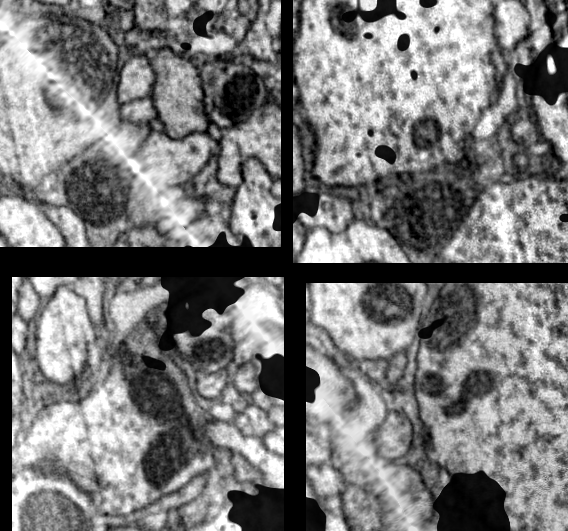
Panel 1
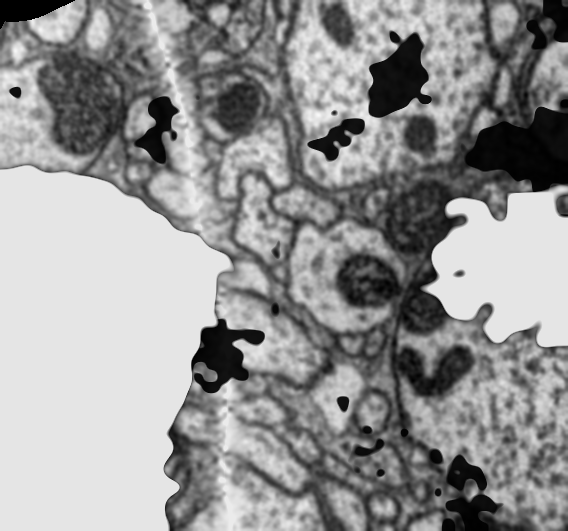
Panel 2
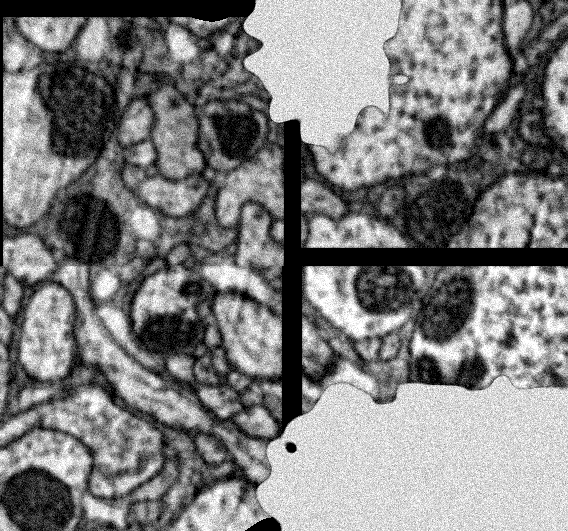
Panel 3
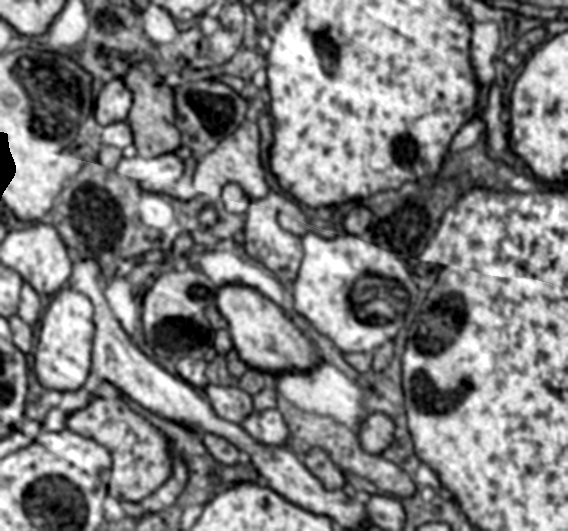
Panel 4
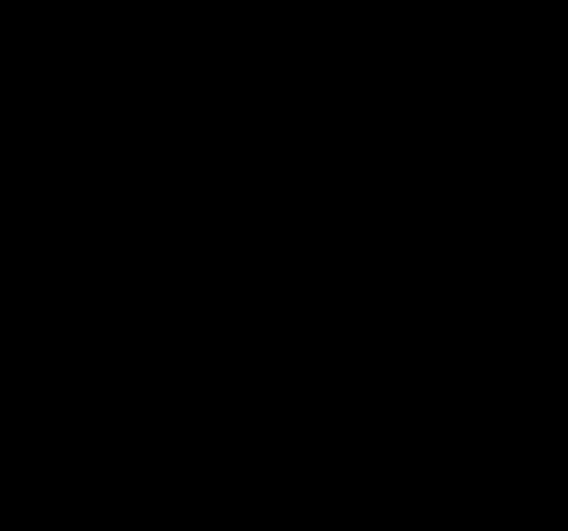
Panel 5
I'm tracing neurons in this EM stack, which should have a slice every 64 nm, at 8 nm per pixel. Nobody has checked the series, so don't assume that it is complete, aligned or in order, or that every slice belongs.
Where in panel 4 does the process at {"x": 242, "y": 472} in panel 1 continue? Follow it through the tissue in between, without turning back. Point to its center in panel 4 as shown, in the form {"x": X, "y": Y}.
{"x": 225, "y": 453}

